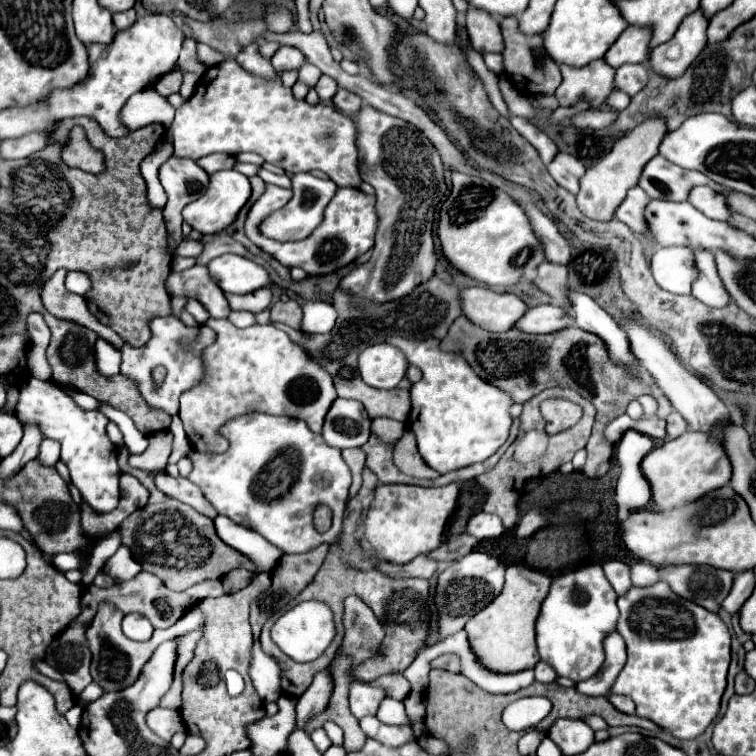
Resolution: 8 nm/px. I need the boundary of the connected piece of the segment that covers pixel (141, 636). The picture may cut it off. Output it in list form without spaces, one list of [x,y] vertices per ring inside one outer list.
[[[128,614],[124,616],[122,620],[122,632],[124,636],[128,636],[130,640],[136,640],[136,642],[144,642],[152,636],[154,628],[150,624],[148,618],[144,618],[142,614]]]

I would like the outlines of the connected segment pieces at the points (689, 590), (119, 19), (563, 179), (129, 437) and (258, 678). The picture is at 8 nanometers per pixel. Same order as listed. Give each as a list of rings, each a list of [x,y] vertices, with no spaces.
[[[674,566],[662,572],[662,580],[672,586],[674,594],[692,600],[710,612],[718,612],[720,602],[734,584],[734,574],[712,566]]]
[[[134,10],[114,14],[114,26],[116,26],[116,30],[126,30],[126,28],[130,28],[134,22],[136,22],[136,12],[134,12]]]
[[[558,152],[558,156],[548,164],[548,172],[558,186],[568,190],[570,194],[578,194],[578,180],[584,176],[584,164],[570,154]]]
[[[102,404],[100,410],[102,410],[112,422],[118,424],[120,432],[124,434],[124,446],[128,448],[130,454],[142,454],[142,452],[146,450],[146,446],[148,446],[148,438],[146,438],[142,432],[136,430],[134,422],[132,422],[124,412],[120,412],[120,410],[116,410],[116,408],[108,406],[108,404]]]
[[[254,642],[250,678],[264,702],[276,702],[280,696],[280,666],[274,658],[262,652],[260,642]]]

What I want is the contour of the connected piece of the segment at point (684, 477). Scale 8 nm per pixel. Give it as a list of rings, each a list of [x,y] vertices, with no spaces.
[[[686,432],[676,440],[668,440],[662,446],[656,446],[644,456],[640,466],[646,480],[650,482],[652,500],[664,510],[694,502],[708,490],[716,490],[728,484],[728,478],[732,474],[728,458],[724,458],[724,450],[720,450],[716,438],[708,438],[708,434],[700,432]]]

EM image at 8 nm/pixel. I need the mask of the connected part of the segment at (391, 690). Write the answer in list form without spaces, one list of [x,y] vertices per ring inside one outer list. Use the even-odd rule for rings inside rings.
[[[400,672],[382,676],[382,678],[376,680],[374,684],[386,688],[386,690],[388,690],[388,696],[392,696],[392,698],[396,698],[396,700],[404,700],[406,694],[410,692],[410,684],[408,684],[408,680],[406,680]]]

